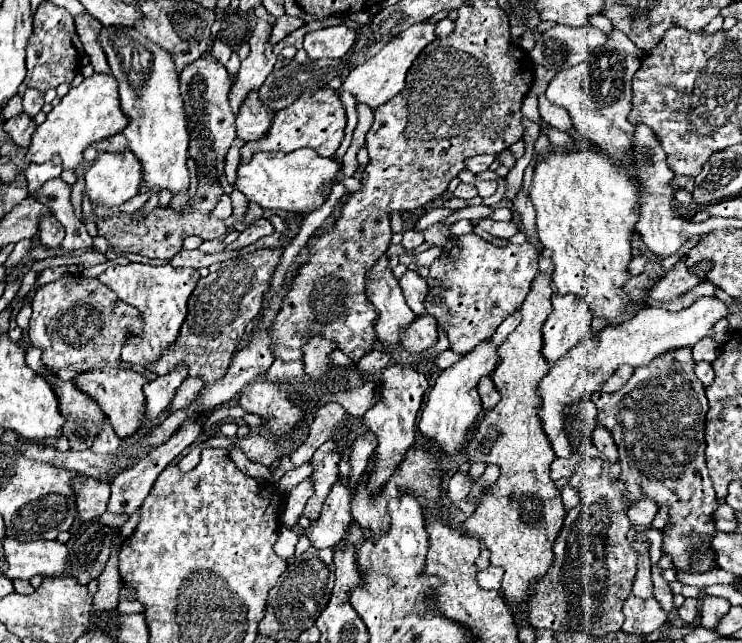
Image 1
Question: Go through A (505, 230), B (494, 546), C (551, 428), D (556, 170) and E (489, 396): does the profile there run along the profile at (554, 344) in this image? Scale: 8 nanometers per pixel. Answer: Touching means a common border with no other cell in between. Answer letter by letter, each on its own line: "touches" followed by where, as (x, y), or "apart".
A: apart
B: touches (542, 332)
C: touches (570, 349)
D: touches (577, 297)
E: apart

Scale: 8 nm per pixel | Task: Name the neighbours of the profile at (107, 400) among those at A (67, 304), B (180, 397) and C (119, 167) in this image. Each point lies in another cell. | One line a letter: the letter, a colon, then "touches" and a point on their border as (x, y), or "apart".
A: touches (102, 367)
B: apart
C: apart

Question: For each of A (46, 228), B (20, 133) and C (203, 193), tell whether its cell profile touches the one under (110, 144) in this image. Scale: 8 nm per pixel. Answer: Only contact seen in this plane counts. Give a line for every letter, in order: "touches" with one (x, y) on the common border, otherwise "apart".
A: apart
B: apart
C: apart

